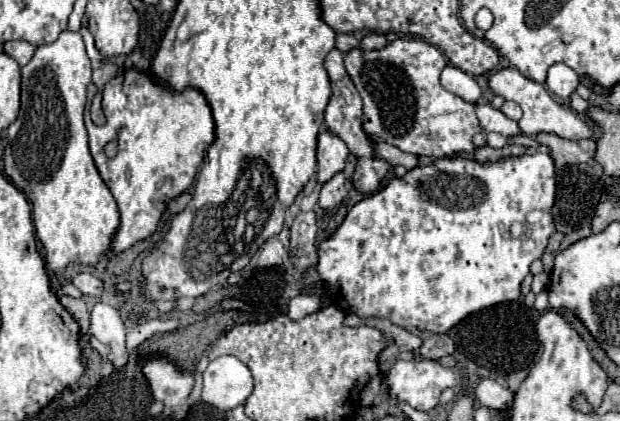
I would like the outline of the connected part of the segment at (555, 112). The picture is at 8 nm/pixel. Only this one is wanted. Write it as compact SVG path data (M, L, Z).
M504 67L504 69L494 71L490 75L490 79L488 79L488 85L494 91L494 95L500 95L504 99L512 99L514 103L518 103L522 107L524 115L518 121L518 127L522 129L524 135L534 137L534 135L546 131L546 133L554 133L554 135L564 137L564 139L586 139L586 137L592 137L590 127L572 109L556 103L542 83L536 83L536 81L524 77L518 69Z

